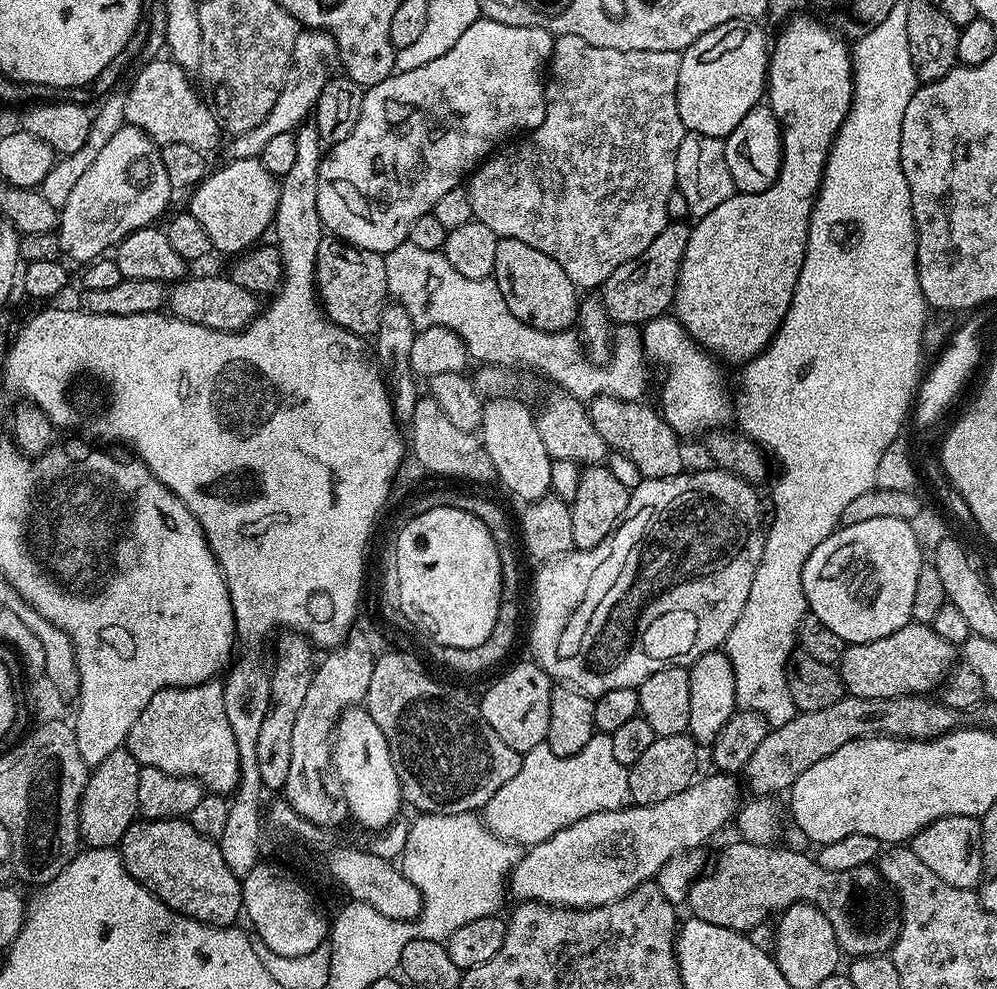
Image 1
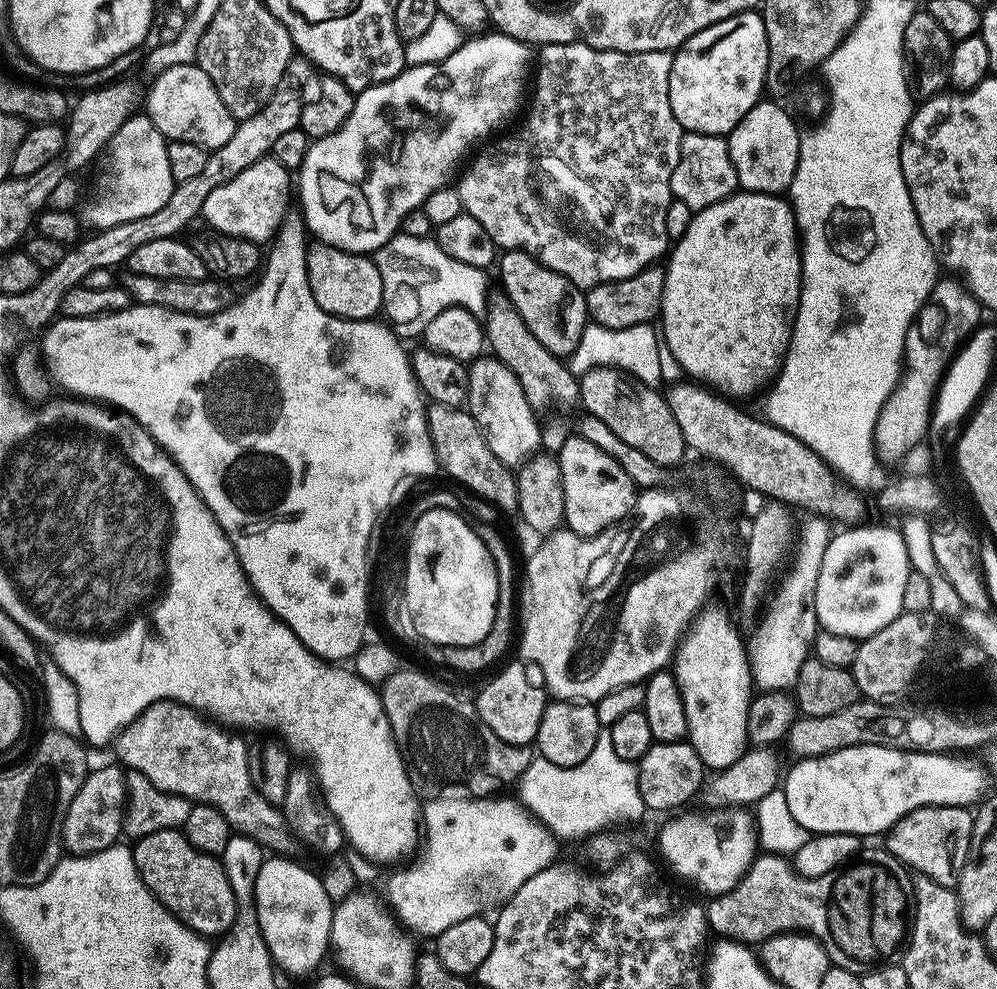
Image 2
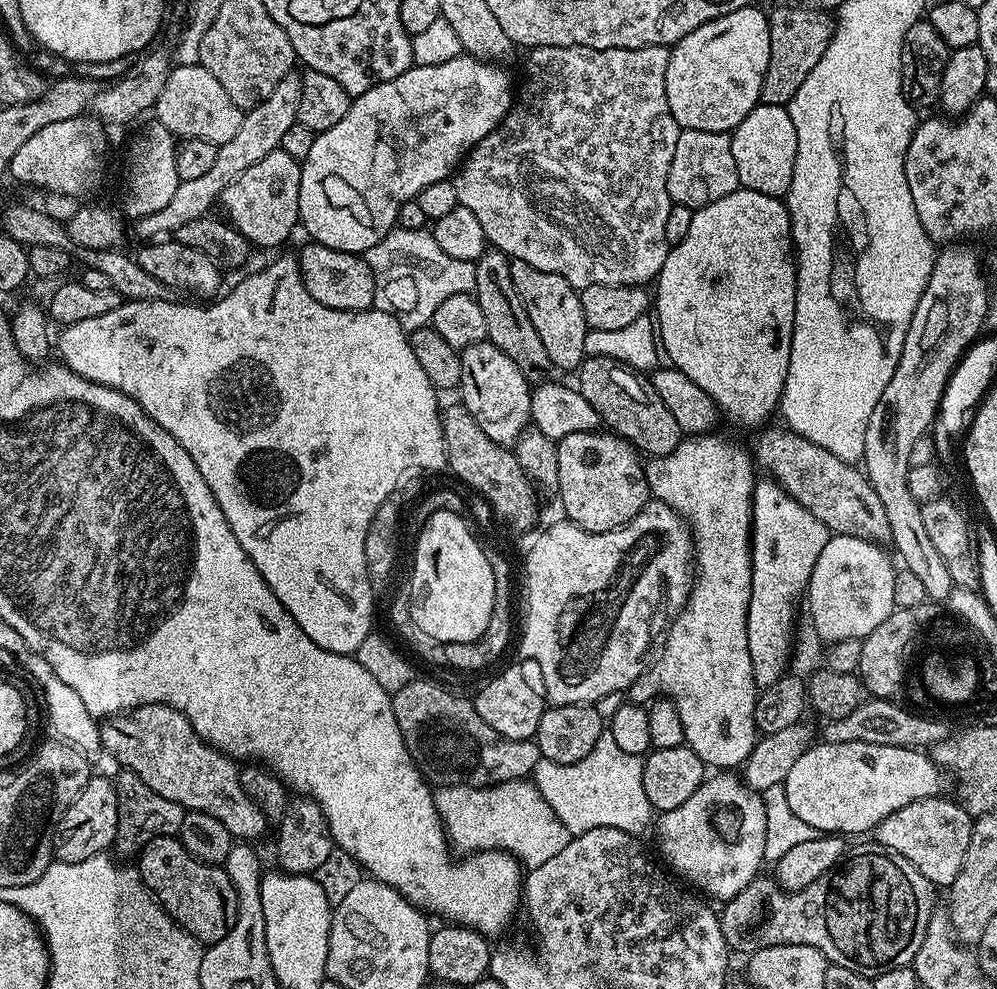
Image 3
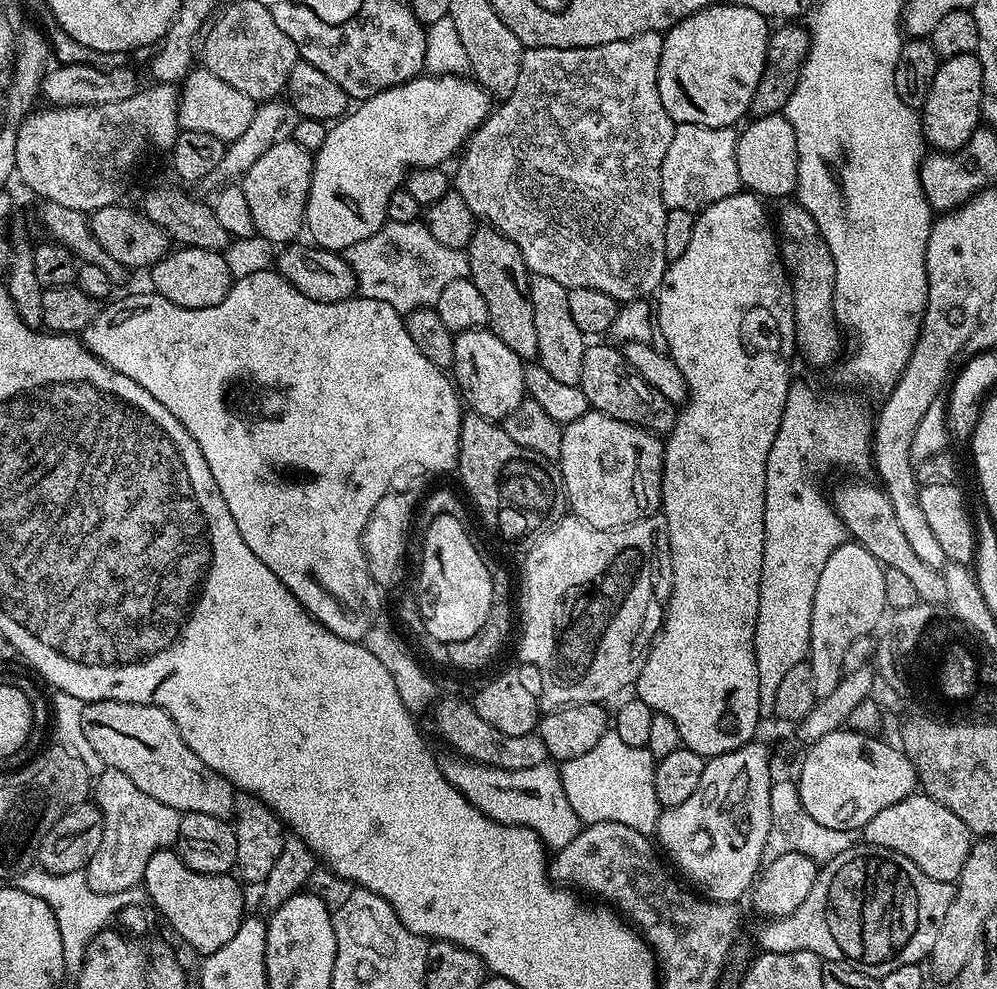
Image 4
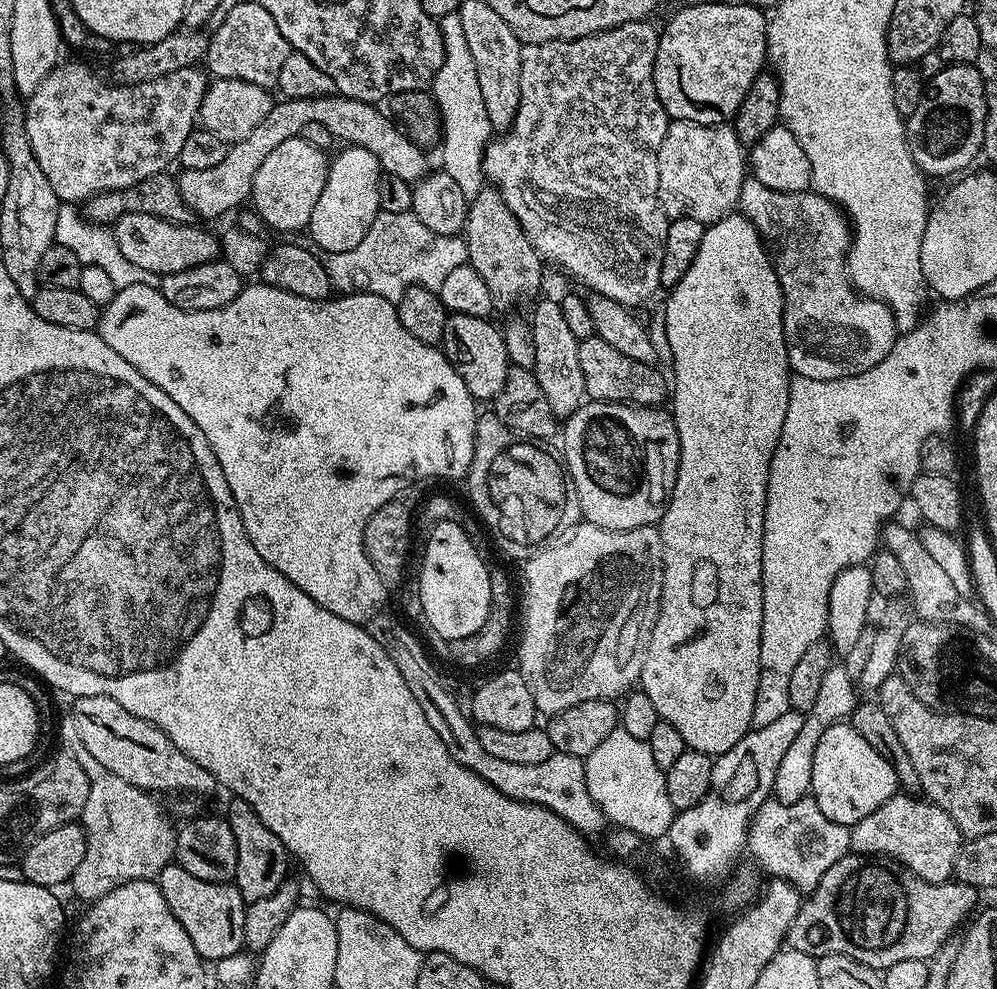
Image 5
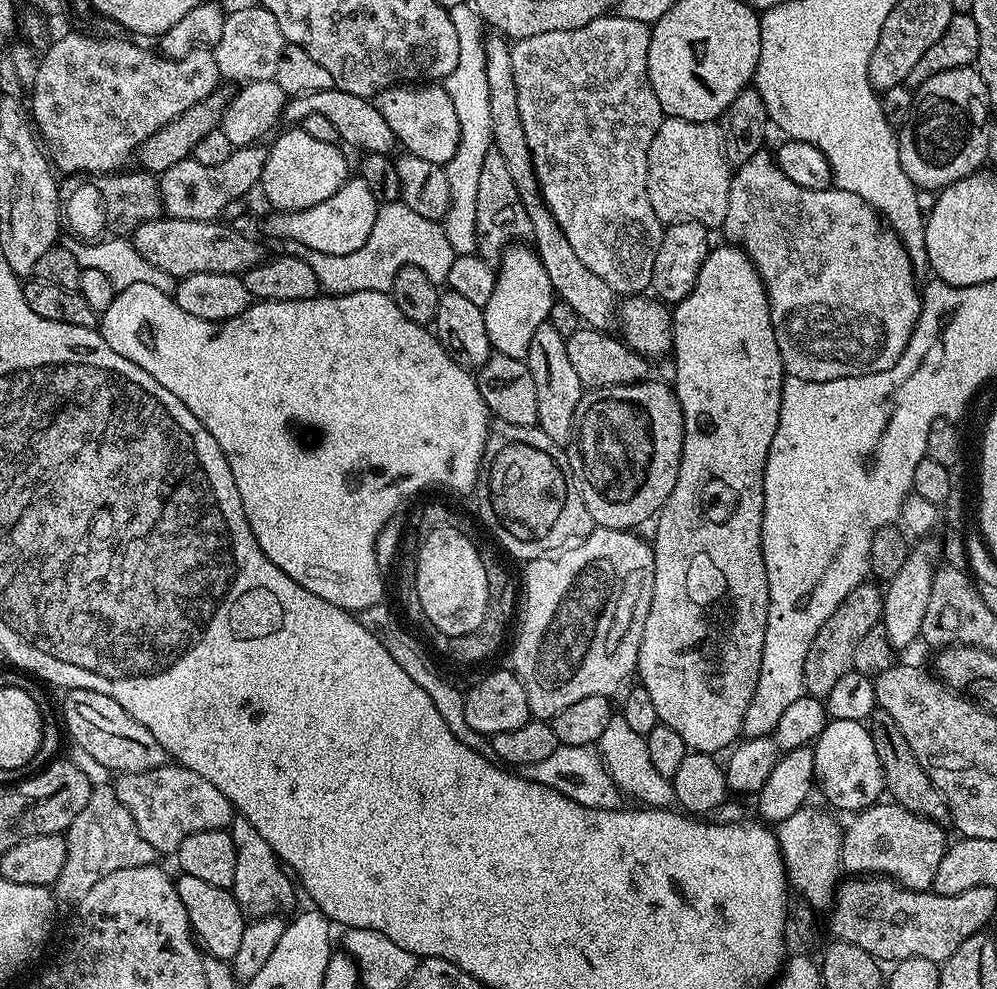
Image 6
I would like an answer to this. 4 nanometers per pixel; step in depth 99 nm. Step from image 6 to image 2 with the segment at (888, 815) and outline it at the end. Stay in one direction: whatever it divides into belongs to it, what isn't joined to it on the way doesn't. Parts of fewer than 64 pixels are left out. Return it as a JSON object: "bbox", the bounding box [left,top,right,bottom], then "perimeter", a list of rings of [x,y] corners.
{"bbox":[887,806,973,889],"perimeter":[[[958,806],[919,808],[906,814],[906,818],[902,818],[893,828],[888,829],[887,850],[913,873],[930,878],[947,888],[955,889],[968,861],[968,851],[972,845],[973,819],[973,813],[968,808]]]}

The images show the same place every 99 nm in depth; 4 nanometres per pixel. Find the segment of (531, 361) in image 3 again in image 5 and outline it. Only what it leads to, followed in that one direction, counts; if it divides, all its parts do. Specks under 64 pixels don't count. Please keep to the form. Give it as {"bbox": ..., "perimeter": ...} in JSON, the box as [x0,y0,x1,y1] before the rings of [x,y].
{"bbox":[463,186,540,309],"perimeter":[[[486,186],[468,205],[463,238],[468,251],[468,264],[482,277],[490,289],[493,309],[512,308],[527,296],[535,297],[540,288],[540,255],[534,250],[530,238],[522,230],[518,218],[506,206],[495,186]]]}

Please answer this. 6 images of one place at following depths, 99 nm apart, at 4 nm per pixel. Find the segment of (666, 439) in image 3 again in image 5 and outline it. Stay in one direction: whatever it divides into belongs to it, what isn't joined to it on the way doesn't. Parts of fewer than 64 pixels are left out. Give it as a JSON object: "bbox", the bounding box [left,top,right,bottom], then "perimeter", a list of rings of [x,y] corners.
{"bbox":[578,334,670,408],"perimeter":[[[593,334],[590,338],[580,341],[578,363],[582,365],[584,395],[588,400],[605,400],[654,408],[663,405],[669,399],[670,384],[669,381],[664,381],[663,374],[658,370],[659,367],[634,362],[634,358],[626,358],[626,354],[602,342],[602,338],[598,335]]]}

